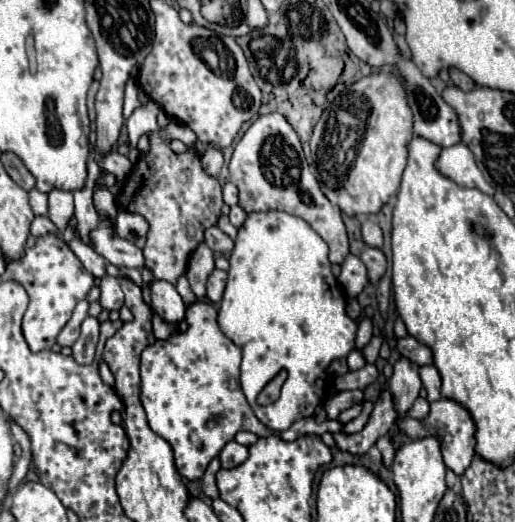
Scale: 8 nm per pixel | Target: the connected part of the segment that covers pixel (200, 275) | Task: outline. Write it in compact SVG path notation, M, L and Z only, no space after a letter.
M201 243L193 251L193 255L189 259L189 267L187 267L189 285L199 301L205 301L205 283L207 283L207 277L211 275L213 269L215 269L215 255L205 243Z

